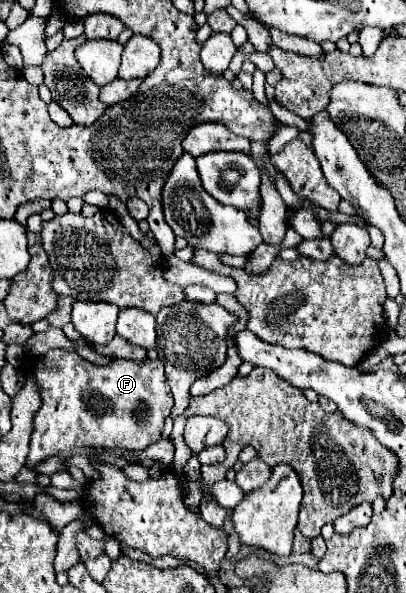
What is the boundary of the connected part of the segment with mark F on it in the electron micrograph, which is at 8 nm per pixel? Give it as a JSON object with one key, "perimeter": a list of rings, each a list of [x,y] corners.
{"perimeter":[[[54,348],[44,356],[32,356],[28,374],[36,380],[42,398],[26,458],[30,470],[74,446],[144,450],[160,440],[164,420],[174,406],[160,360],[114,360],[110,366],[96,366],[76,352]]]}

